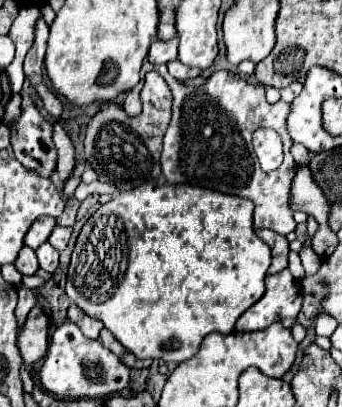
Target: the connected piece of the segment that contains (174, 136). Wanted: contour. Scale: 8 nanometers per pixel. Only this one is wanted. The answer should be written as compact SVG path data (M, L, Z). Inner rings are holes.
M155 65L155 71L173 91L173 119L165 133L165 147L161 153L161 169L167 183L191 183L251 199L255 205L255 229L281 231L283 223L291 225L293 211L289 206L289 192L297 165L289 153L293 141L285 129L289 103L267 103L263 85L255 87L231 71L215 71L201 87L181 85L167 73L167 65ZM257 127L271 127L282 140L283 163L271 173L265 173L259 167L251 149L251 133Z

